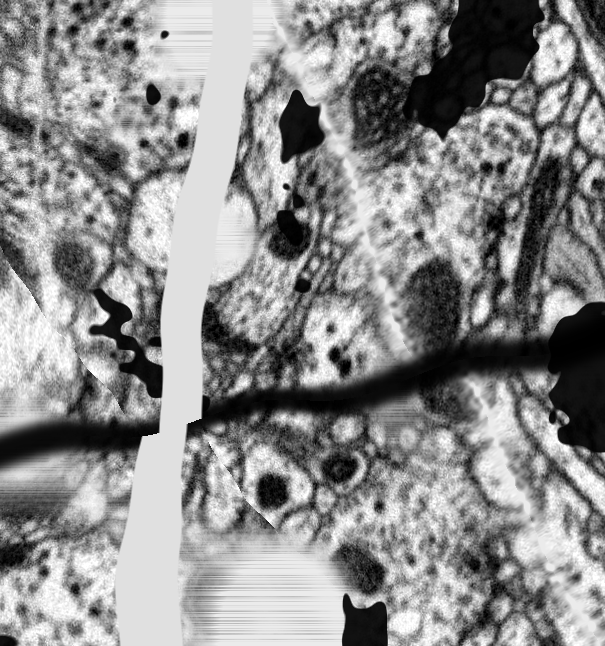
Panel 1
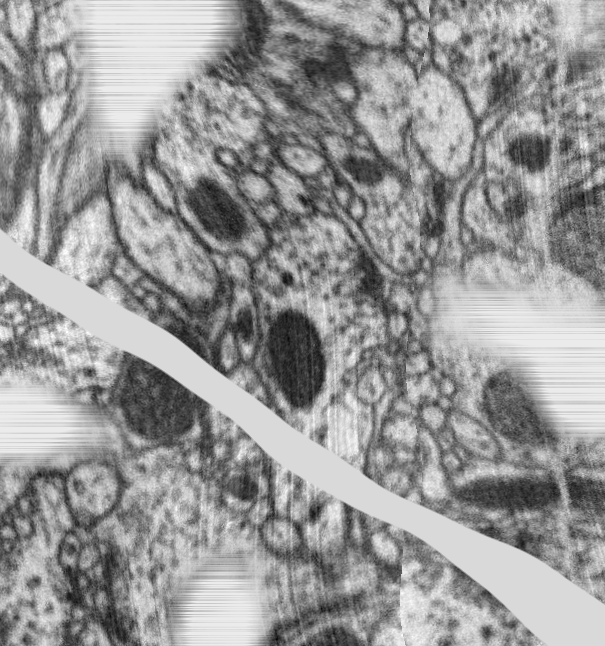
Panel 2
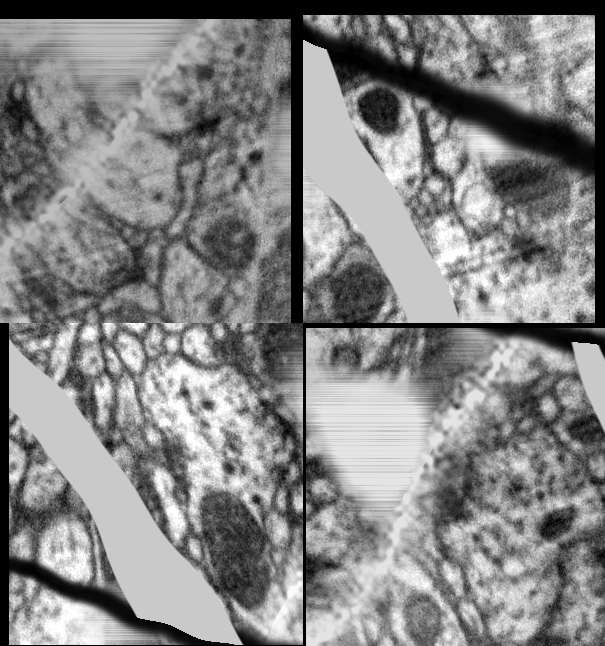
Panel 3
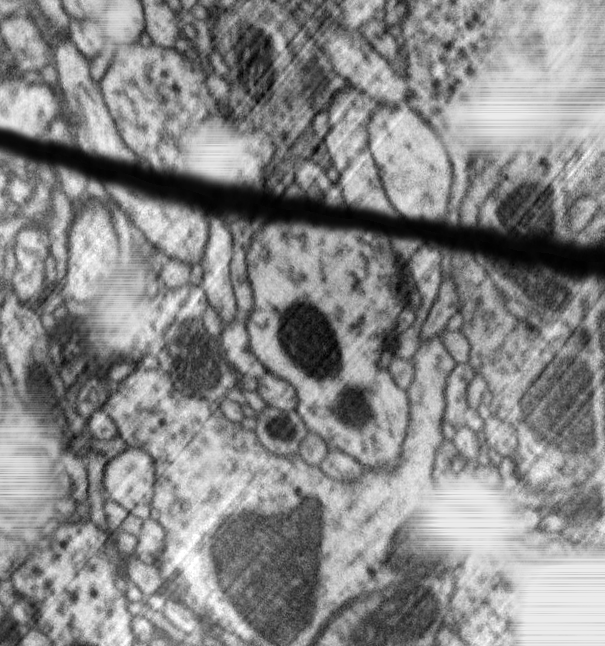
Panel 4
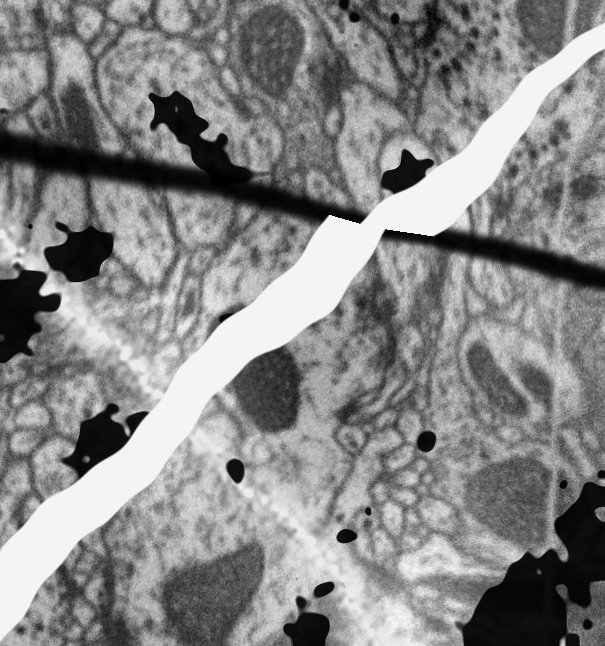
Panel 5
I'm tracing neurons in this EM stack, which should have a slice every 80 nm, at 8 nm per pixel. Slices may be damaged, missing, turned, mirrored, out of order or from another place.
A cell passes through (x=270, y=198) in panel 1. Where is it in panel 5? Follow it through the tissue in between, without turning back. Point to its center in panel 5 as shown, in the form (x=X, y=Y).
(x=367, y=118)

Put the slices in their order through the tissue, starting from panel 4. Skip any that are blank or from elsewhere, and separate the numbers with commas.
4, 5, 2, 1, 3

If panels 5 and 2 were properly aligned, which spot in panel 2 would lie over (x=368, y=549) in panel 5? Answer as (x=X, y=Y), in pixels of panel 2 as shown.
(x=383, y=547)

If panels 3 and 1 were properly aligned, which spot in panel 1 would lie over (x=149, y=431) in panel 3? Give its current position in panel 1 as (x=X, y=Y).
(x=519, y=197)

